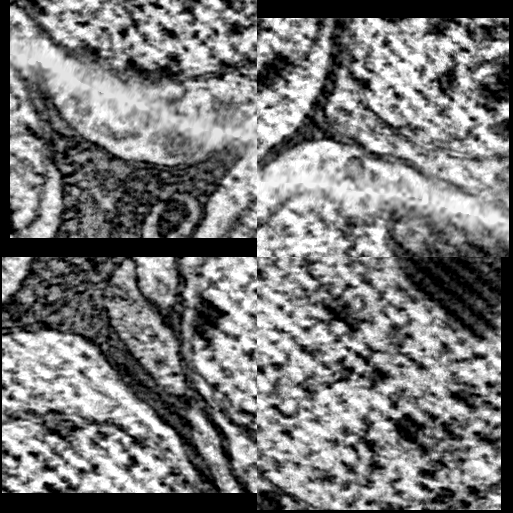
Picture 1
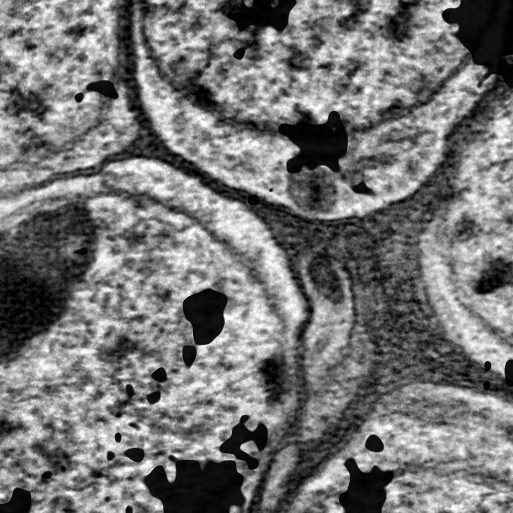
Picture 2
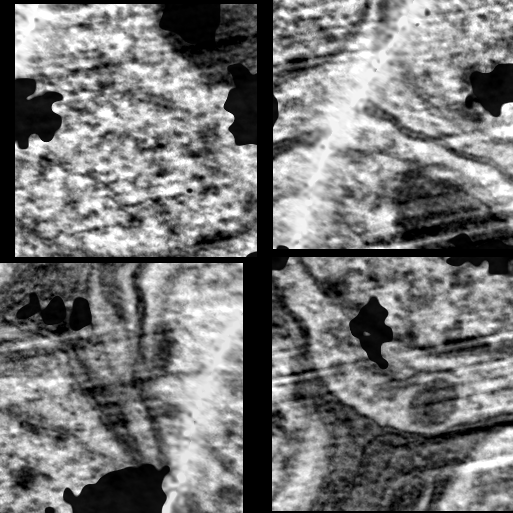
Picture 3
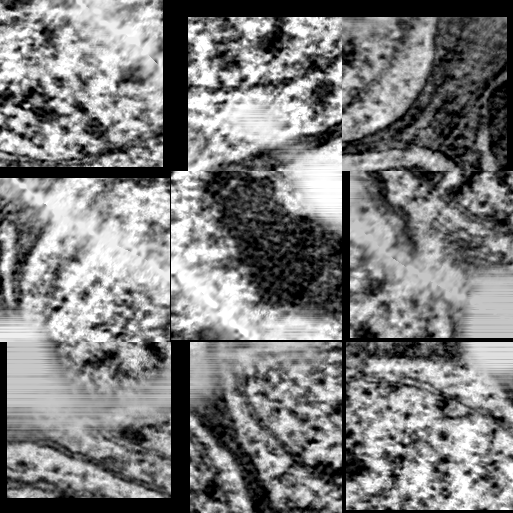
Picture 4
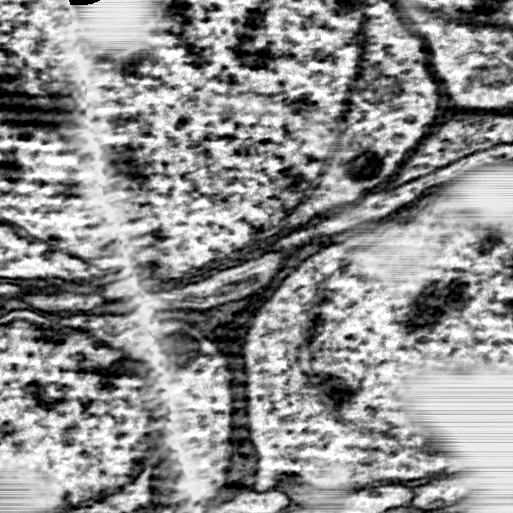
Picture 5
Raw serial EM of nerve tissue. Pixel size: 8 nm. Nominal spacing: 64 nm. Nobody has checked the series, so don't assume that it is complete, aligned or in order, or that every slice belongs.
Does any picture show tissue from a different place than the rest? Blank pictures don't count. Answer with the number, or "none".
5

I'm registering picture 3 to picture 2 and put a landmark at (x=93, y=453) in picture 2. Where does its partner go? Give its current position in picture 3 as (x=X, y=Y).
(x=112, y=167)

